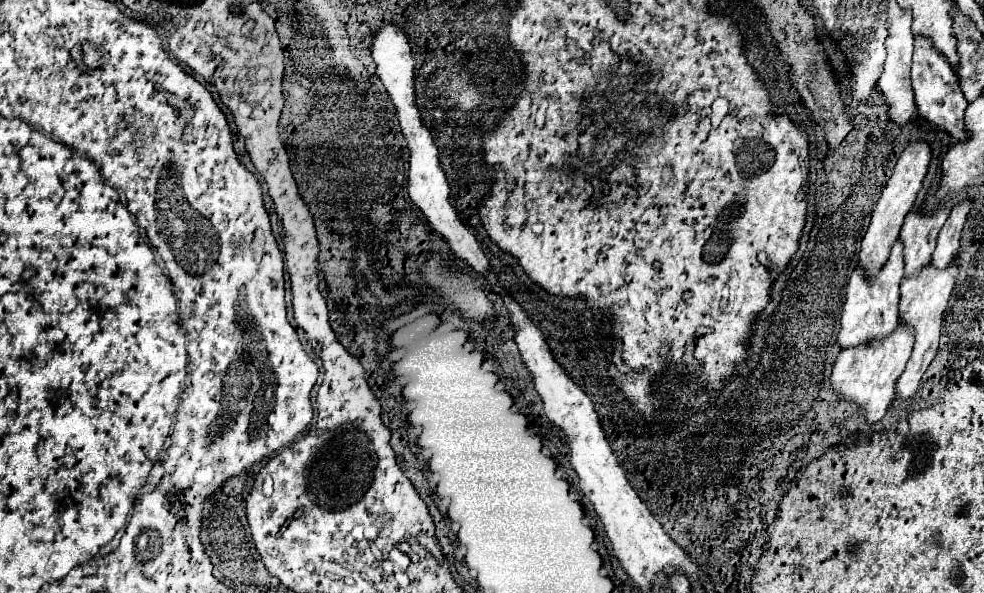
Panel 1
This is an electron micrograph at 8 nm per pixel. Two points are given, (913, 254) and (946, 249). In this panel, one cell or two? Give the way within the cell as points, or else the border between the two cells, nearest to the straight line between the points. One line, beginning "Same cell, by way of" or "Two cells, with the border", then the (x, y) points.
Two cells, with the border (931, 265), (932, 254), (936, 249), (940, 230), (946, 223), (951, 209)

